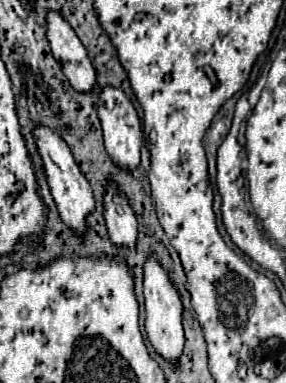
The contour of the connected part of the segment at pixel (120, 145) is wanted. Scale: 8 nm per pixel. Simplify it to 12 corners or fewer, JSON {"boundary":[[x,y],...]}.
{"boundary":[[103,89],[99,119],[115,165],[133,171],[143,131],[121,89]]}

